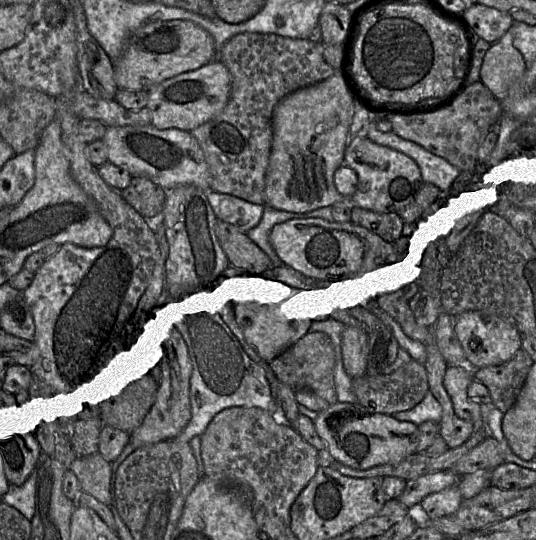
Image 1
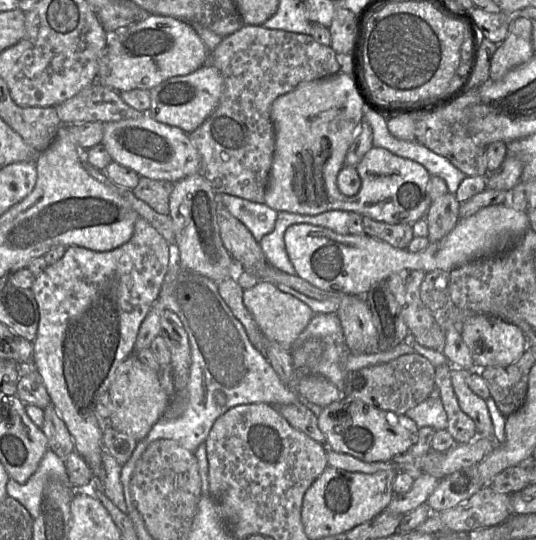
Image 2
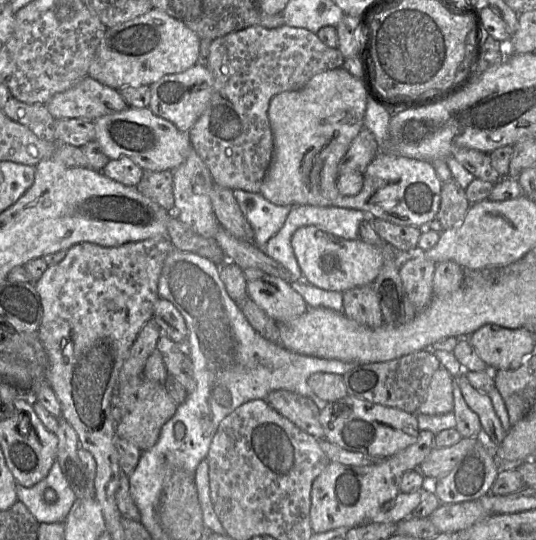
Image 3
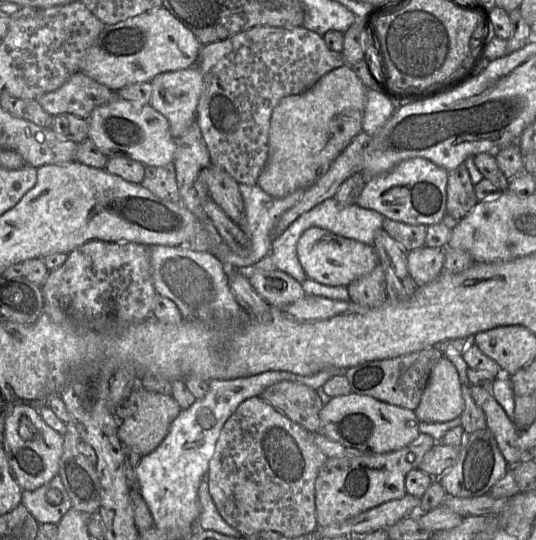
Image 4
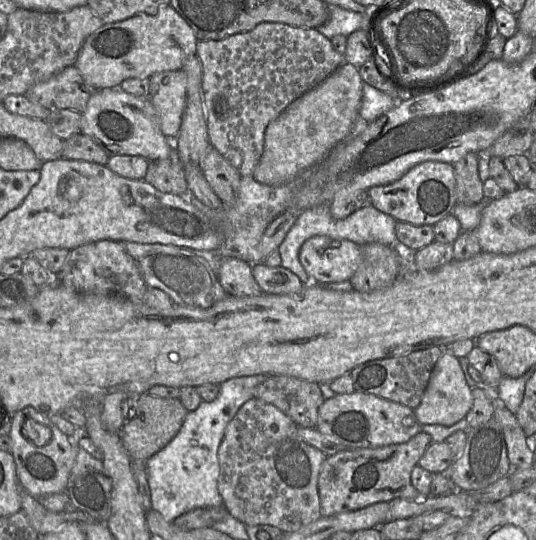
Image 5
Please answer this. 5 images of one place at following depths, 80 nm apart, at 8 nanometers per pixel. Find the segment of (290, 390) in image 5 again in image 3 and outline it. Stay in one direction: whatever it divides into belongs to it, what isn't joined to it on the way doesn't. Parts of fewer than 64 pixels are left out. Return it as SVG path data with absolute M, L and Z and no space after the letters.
M275 390L265 401L302 431L317 440L325 438L319 421L320 410L311 398L287 390Z

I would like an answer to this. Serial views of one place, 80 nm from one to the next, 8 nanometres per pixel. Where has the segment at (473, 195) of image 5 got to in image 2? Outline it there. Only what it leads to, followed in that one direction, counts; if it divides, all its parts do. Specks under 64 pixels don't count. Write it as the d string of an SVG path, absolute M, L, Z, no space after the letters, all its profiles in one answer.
M449 192L431 202L425 215L430 243L439 241L455 228L460 220L459 207L455 194Z

